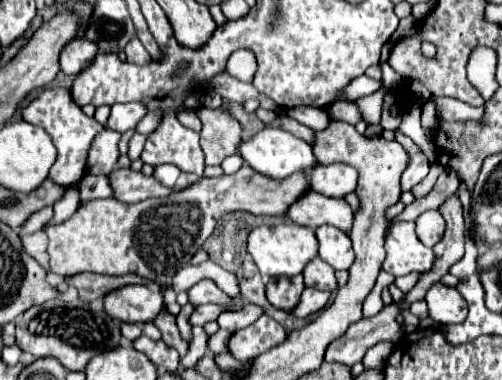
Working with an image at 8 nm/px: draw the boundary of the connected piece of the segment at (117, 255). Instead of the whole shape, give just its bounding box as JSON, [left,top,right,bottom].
[44,165,310,285]

